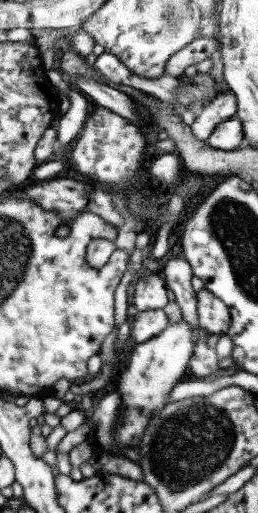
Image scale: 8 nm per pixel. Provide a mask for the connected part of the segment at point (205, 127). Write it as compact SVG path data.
M218 29L215 31L213 39L217 44L217 49L210 56L213 68L209 70L209 75L217 82L221 93L218 93L212 102L202 107L202 112L198 113L191 124L192 134L201 141L208 140L217 124L230 120L237 112L237 96L224 80L221 38Z

